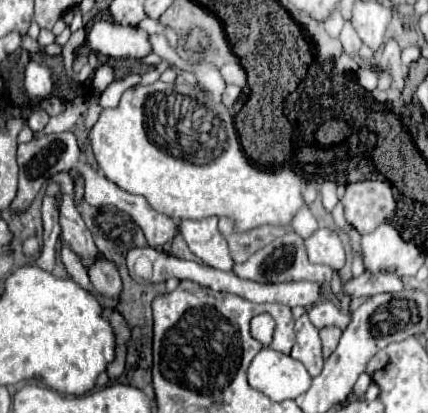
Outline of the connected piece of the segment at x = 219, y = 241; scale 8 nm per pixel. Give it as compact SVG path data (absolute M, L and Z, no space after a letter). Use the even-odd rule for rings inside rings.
M208 216L204 220L182 220L180 234L188 248L208 266L218 270L232 270L234 260L228 252L228 244L218 230L218 218Z

